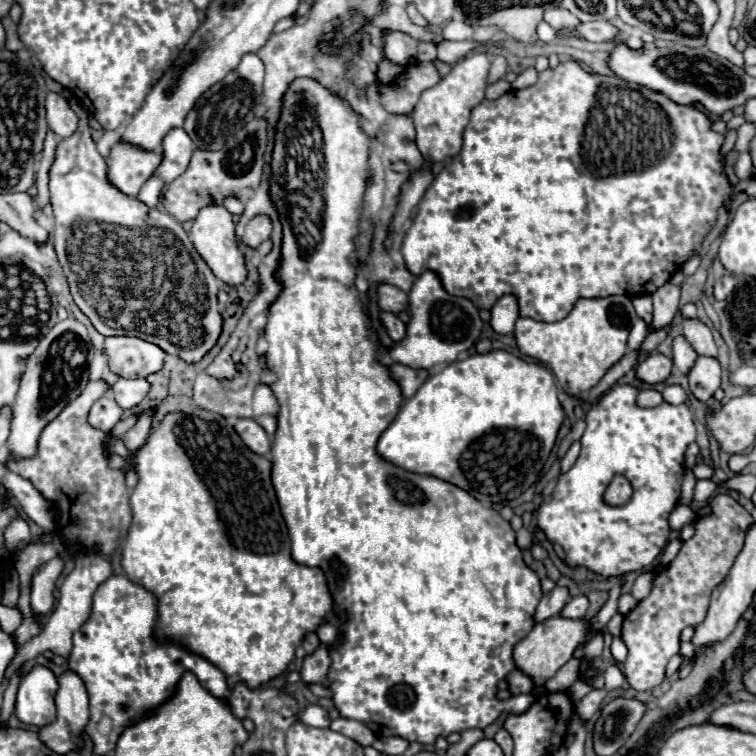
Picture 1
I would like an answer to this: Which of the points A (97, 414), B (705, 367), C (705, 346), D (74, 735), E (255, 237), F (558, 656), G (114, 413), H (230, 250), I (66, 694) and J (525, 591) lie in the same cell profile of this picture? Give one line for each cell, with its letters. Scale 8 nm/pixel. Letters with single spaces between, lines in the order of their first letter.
A G
B
C
D I
E
F
H
J

